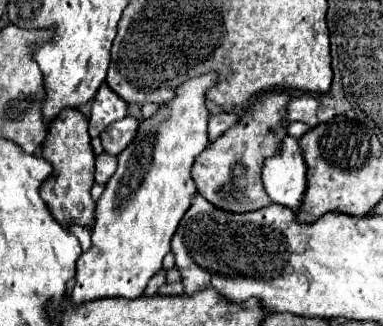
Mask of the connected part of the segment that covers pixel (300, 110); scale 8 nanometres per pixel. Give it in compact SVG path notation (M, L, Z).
M302 95L298 99L294 99L288 107L288 119L290 121L302 121L302 123L308 123L308 125L316 125L318 119L316 119L316 109L318 109L318 101L312 97L312 95Z

